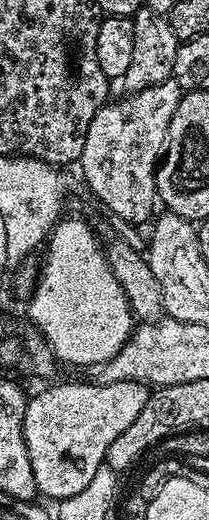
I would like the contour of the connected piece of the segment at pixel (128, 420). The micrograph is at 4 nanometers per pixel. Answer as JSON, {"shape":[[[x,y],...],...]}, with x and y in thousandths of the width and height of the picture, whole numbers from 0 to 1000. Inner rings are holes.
{"shape":[[[632,731],[522,735],[483,738],[263,738],[249,746],[206,746],[172,762],[153,760],[129,771],[110,833],[120,858],[139,865],[139,888],[158,896],[158,919],[182,952],[230,954],[249,965],[311,958],[349,958],[349,950],[388,950],[407,935],[464,912],[474,900],[498,898],[522,858],[636,819],[656,796],[694,788],[694,773],[713,760],[708,740]]]}

